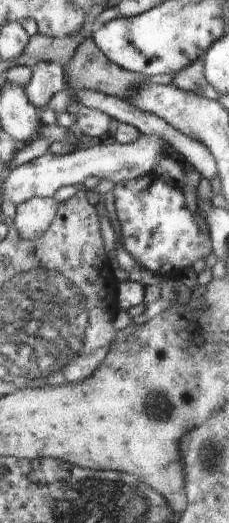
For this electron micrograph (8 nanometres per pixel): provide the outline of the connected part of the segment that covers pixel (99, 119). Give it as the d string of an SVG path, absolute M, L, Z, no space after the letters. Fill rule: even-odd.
M80 106L74 111L57 114L58 125L64 128L74 128L78 133L88 137L101 137L113 131L115 119L102 110Z

